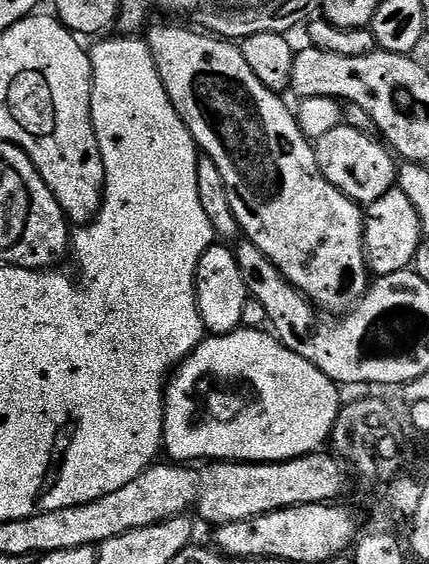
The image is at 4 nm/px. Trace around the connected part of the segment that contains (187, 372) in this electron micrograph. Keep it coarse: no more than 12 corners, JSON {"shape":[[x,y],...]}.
{"shape":[[266,329],[204,337],[163,396],[175,464],[304,458],[340,387]]}

